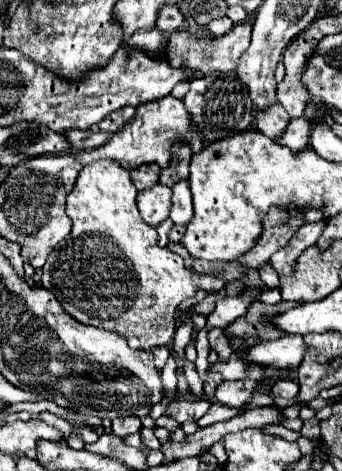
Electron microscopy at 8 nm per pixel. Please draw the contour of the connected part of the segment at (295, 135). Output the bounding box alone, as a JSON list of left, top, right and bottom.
[277,104,325,152]

